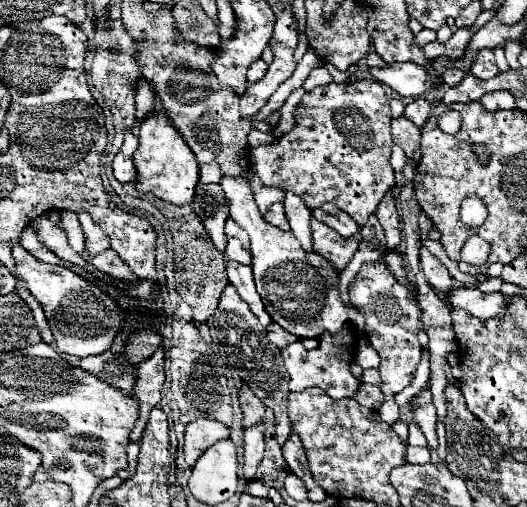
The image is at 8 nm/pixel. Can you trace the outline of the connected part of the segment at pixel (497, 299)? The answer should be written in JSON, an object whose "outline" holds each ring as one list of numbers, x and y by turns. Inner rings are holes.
{"outline":[[454,288,448,292,446,300,454,308,462,308,470,316,476,316,484,322,490,318,502,318,508,306,508,296,504,296,502,292,484,294,478,288]]}

